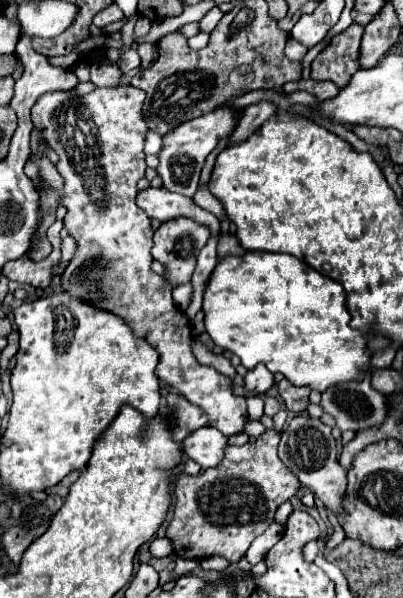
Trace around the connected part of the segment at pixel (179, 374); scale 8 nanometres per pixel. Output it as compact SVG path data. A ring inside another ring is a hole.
M121 85L115 89L101 89L95 87L85 97L73 97L67 91L45 93L31 109L31 119L37 129L43 131L43 139L49 143L53 151L59 153L57 169L65 179L65 195L63 205L67 207L65 215L65 229L75 239L77 249L73 259L69 261L65 273L61 275L61 291L69 293L71 297L81 297L85 303L105 309L117 317L139 317L137 325L145 335L145 341L157 349L159 365L157 377L171 385L175 393L181 393L187 401L201 407L207 417L209 425L219 429L223 435L235 435L243 431L243 423L247 421L245 399L233 393L233 381L211 367L201 365L193 351L193 333L187 315L175 307L171 299L171 285L157 273L151 271L151 247L153 247L153 227L151 219L141 211L135 203L137 197L137 181L145 175L145 135L149 127L143 119L143 101L145 91L137 91L133 85Z

